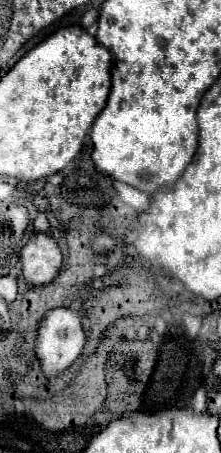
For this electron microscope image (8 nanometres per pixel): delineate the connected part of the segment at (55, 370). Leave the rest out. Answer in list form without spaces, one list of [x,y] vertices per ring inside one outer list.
[[[56,307],[38,321],[34,355],[40,361],[40,367],[42,367],[42,373],[46,379],[54,379],[54,377],[62,375],[64,371],[68,371],[74,365],[74,361],[82,355],[82,349],[88,343],[88,333],[86,333],[82,321],[84,321],[84,315],[70,307]]]

